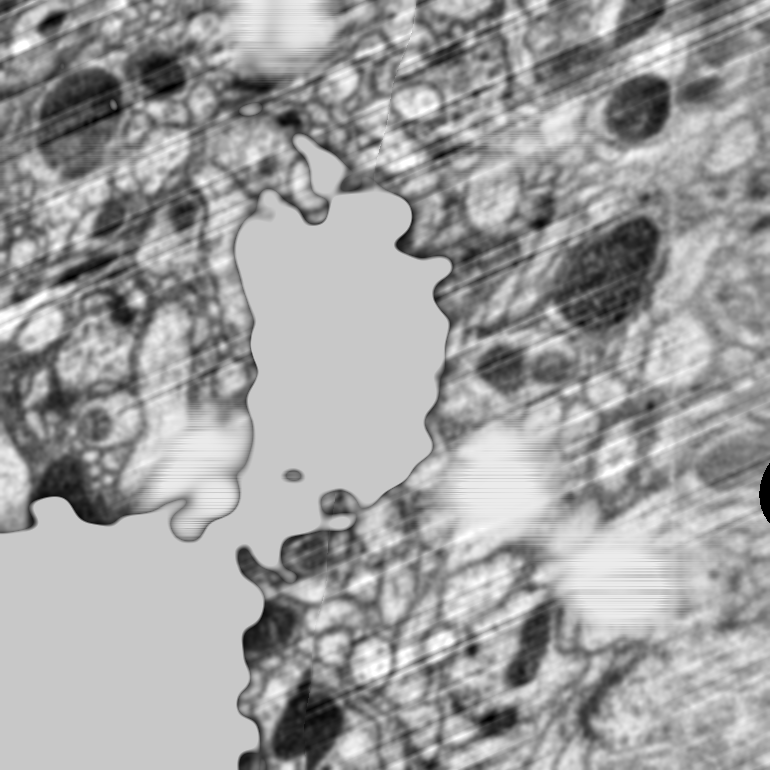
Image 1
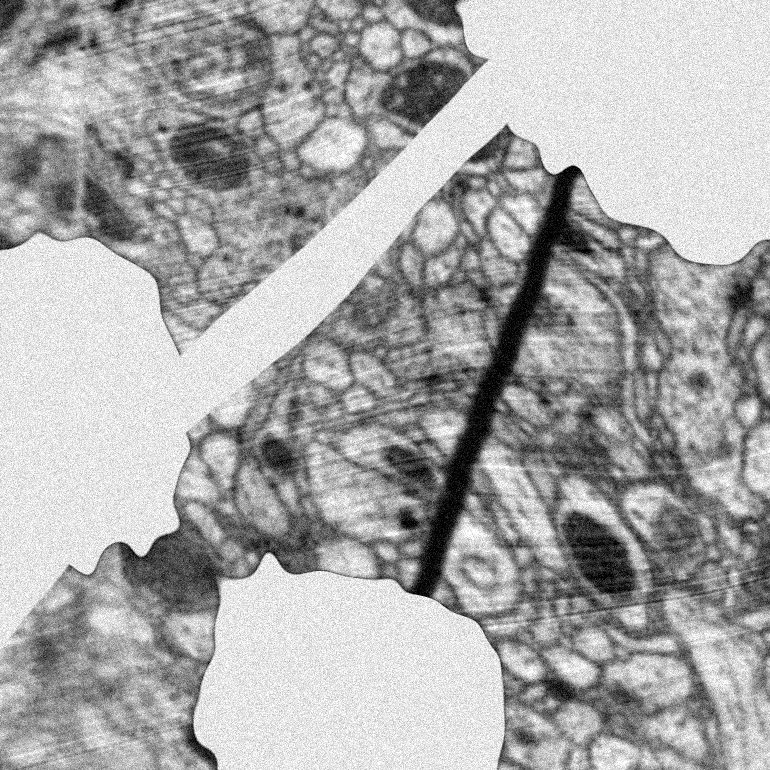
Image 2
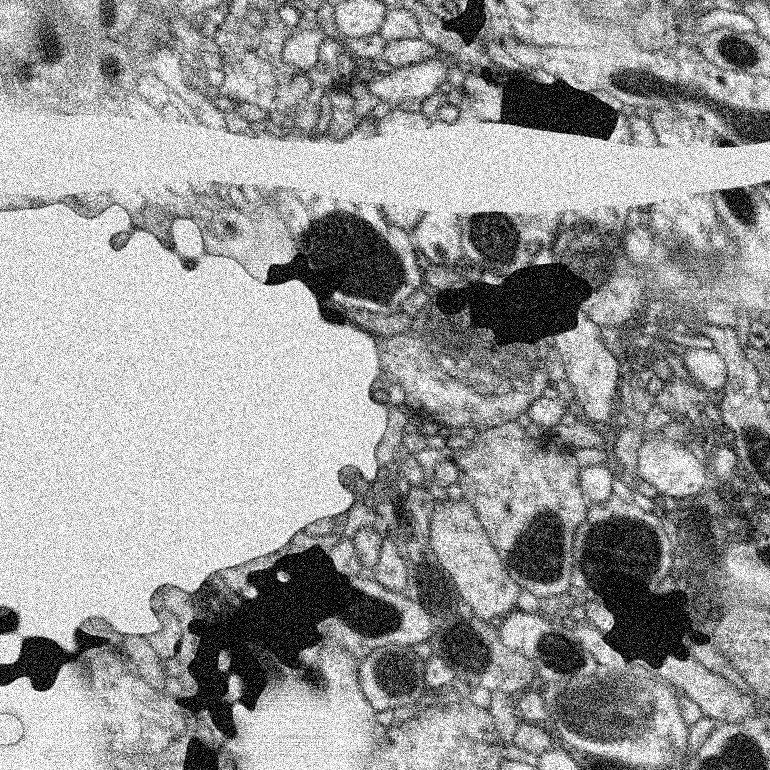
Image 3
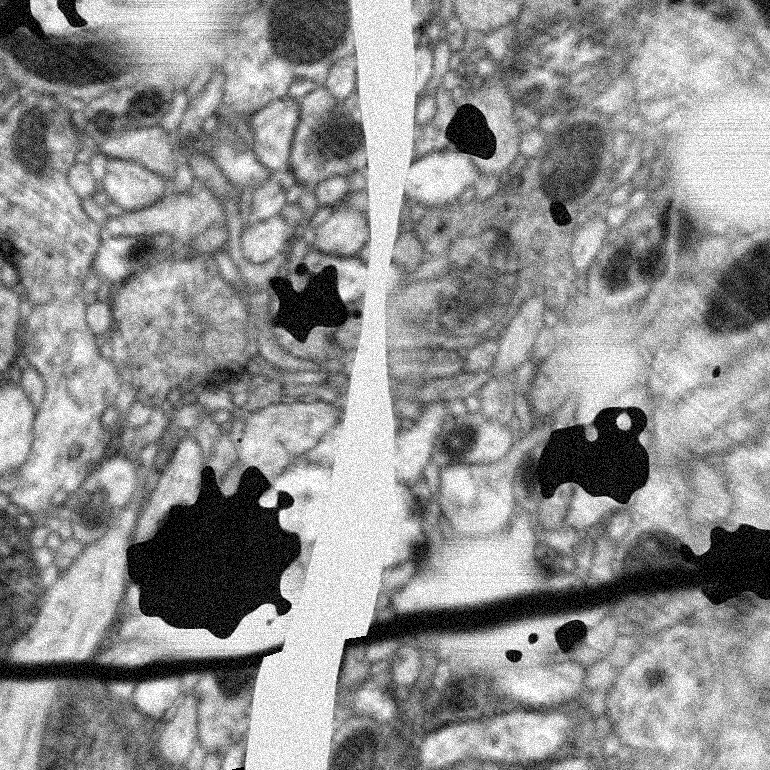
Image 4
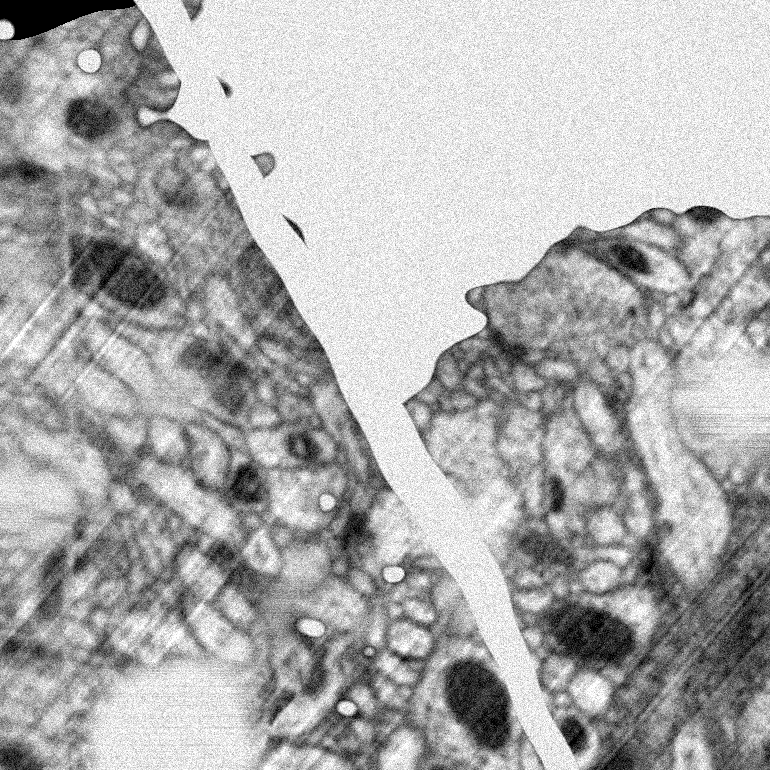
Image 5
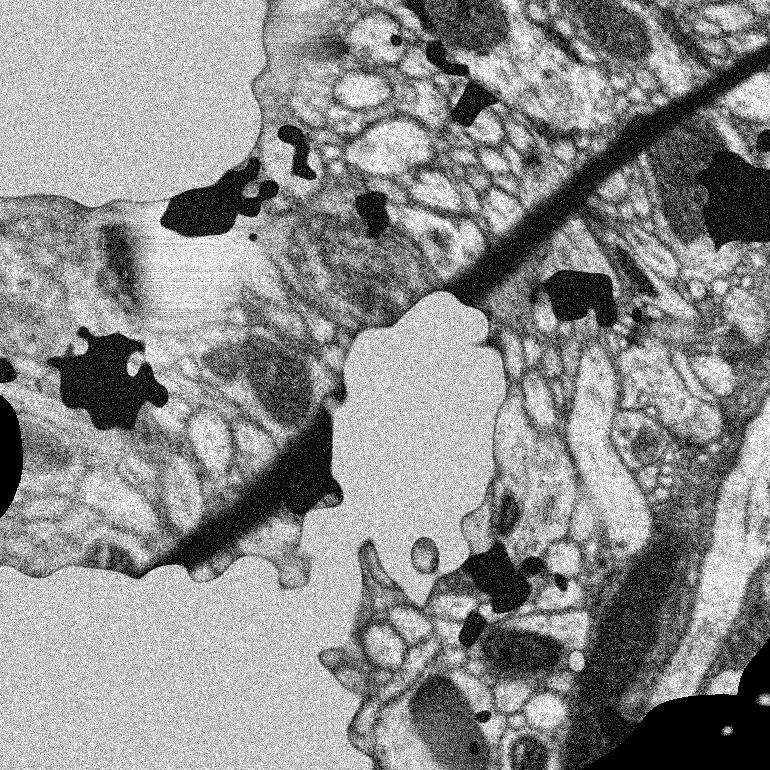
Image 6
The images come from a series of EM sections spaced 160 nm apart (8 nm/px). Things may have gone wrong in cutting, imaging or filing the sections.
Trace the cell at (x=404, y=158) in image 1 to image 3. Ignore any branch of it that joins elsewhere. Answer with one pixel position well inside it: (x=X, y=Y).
(x=419, y=82)

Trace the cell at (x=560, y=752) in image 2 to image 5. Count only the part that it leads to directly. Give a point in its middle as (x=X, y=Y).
(x=468, y=704)

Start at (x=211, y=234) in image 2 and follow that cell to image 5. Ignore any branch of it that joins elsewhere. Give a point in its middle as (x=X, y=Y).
(x=155, y=240)

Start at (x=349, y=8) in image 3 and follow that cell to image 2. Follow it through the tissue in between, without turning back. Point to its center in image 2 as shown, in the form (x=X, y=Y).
(x=383, y=45)

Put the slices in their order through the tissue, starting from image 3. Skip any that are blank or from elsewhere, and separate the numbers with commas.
3, 1, 6, 5, 4, 2

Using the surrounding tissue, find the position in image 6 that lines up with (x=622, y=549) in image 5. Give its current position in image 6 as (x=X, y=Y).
(x=570, y=569)

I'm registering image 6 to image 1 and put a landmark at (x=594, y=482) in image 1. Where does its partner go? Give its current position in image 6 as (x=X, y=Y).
(x=192, y=492)

